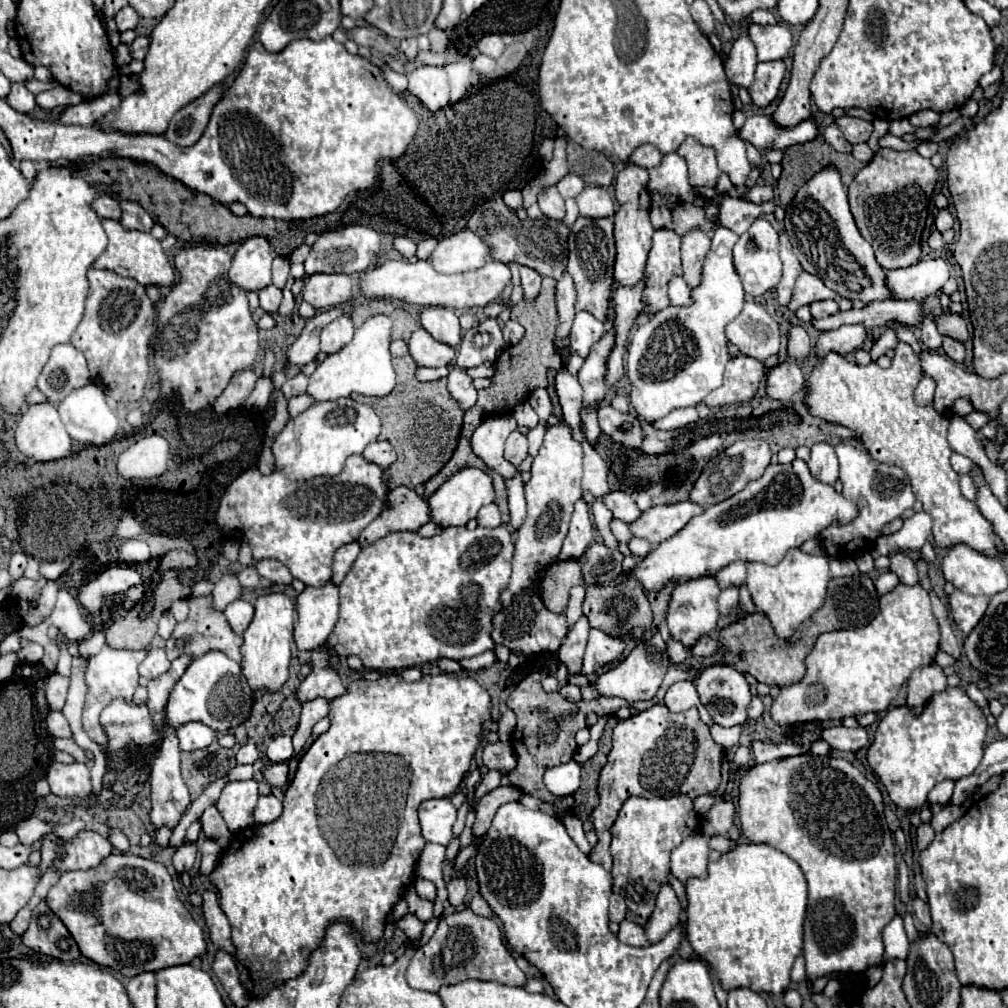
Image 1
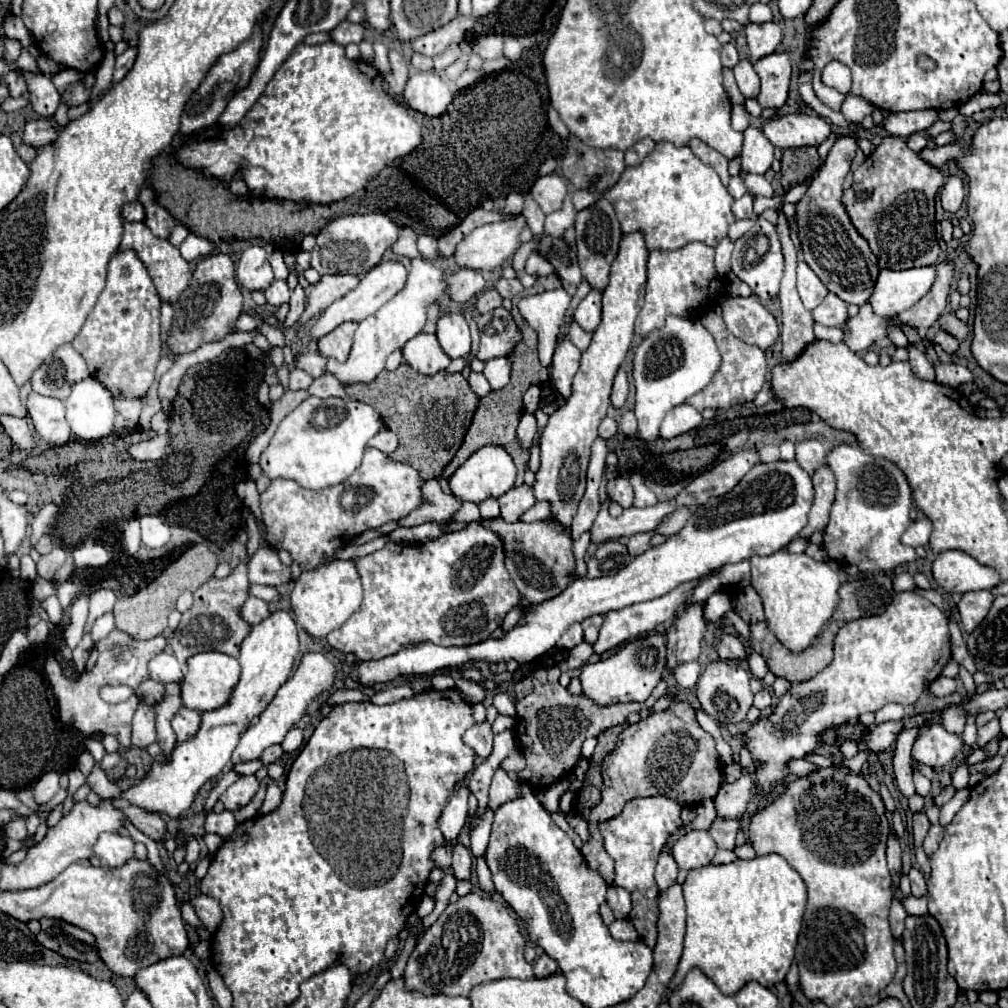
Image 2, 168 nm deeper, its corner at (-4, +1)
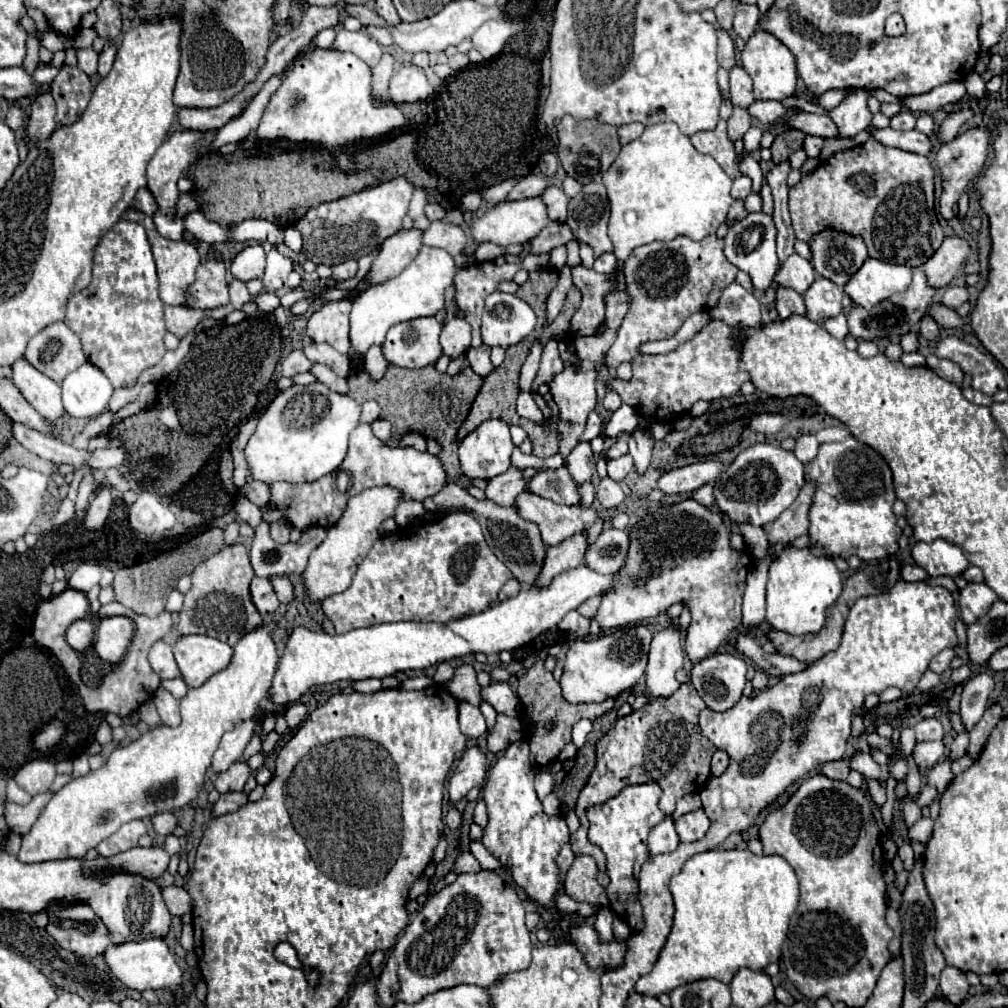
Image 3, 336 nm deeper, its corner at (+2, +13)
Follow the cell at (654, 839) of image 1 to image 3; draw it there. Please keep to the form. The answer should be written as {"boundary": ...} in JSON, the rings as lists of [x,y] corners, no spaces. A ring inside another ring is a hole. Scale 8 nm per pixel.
{"boundary":[[[644,783],[644,785],[630,785],[624,787],[616,797],[608,799],[602,805],[594,805],[588,809],[588,839],[590,843],[598,845],[608,861],[608,877],[610,883],[606,887],[606,895],[610,901],[610,909],[616,917],[624,919],[632,931],[644,929],[642,919],[642,907],[638,901],[638,869],[646,861],[648,847],[646,839],[654,825],[658,825],[666,815],[658,809],[658,799],[662,795],[662,789],[656,783]]]}

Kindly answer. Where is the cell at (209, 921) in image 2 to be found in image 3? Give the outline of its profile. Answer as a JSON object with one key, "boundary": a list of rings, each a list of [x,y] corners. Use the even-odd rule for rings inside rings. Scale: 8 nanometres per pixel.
{"boundary":[[[172,885],[172,887],[164,887],[162,895],[164,895],[164,903],[172,915],[180,917],[180,915],[192,911],[192,897],[186,893],[186,889]]]}

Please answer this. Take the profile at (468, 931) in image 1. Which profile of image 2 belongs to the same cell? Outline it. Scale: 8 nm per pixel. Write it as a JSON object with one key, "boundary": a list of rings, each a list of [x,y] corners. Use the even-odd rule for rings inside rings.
{"boundary":[[[470,893],[448,905],[440,919],[424,931],[422,941],[414,947],[404,969],[406,989],[422,991],[426,995],[468,995],[478,983],[496,981],[504,977],[532,979],[532,965],[524,959],[526,939],[518,919],[504,901]]]}

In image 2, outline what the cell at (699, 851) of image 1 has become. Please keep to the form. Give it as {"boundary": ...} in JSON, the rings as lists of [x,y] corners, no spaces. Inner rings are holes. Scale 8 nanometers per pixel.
{"boundary":[[[690,831],[672,849],[674,861],[680,869],[692,871],[700,869],[712,863],[712,857],[716,853],[716,843],[710,837],[708,831]]]}

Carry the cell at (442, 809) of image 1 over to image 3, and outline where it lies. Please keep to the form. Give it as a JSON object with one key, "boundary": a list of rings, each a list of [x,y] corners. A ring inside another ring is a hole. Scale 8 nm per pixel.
{"boundary":[[[478,745],[470,747],[462,755],[458,767],[454,769],[454,773],[450,777],[450,783],[448,783],[450,799],[456,803],[462,797],[466,797],[466,793],[472,787],[476,787],[476,785],[480,785],[484,781],[486,769],[488,767],[486,767],[486,755],[484,755],[484,751]]]}

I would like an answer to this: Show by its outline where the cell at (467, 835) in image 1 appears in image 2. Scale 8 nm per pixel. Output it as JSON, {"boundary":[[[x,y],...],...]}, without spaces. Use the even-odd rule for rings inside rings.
{"boundary":[[[486,809],[484,815],[480,817],[480,821],[470,829],[470,851],[474,857],[482,857],[486,851],[492,819],[494,819],[494,813],[490,809]]]}

